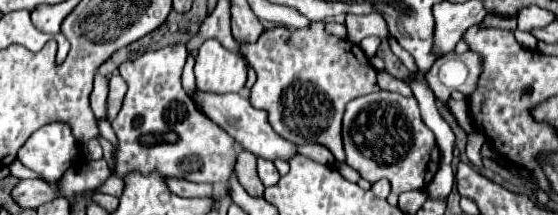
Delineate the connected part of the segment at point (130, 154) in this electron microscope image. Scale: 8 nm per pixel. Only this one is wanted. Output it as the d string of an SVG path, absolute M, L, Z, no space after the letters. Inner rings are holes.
M171 45L159 51L145 53L135 61L127 61L119 67L121 77L127 81L129 91L123 101L123 109L111 123L117 139L117 175L125 177L131 169L149 173L157 169L165 177L179 177L193 183L227 185L233 175L237 153L235 139L225 133L217 123L197 111L191 97L181 87L181 71L187 59L185 45ZM173 131L173 143L165 141L165 133Z

